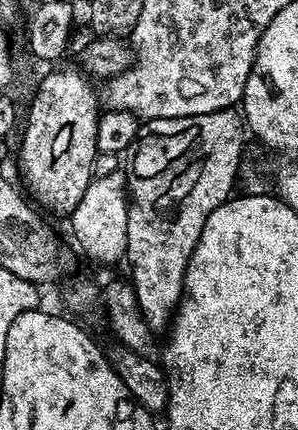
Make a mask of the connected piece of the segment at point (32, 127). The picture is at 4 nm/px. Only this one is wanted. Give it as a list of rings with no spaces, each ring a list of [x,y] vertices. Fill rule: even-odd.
[[[75,67],[75,69],[54,69],[47,75],[46,78],[43,79],[42,82],[39,83],[38,90],[35,91],[34,98],[30,101],[30,110],[28,110],[27,113],[25,110],[24,125],[26,121],[26,130],[22,133],[22,147],[18,153],[18,161],[22,164],[22,177],[26,180],[27,187],[30,188],[31,194],[29,193],[29,196],[33,198],[33,200],[37,202],[43,210],[51,209],[54,213],[64,213],[64,215],[70,215],[76,211],[76,207],[77,204],[80,203],[80,199],[84,199],[84,191],[88,191],[91,181],[94,180],[93,161],[99,153],[97,149],[96,133],[98,117],[100,114],[100,93],[99,90],[98,93],[94,90],[93,84],[95,85],[95,82],[91,80],[91,78],[87,76],[81,68]]]

